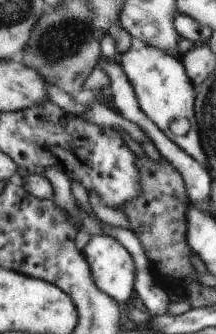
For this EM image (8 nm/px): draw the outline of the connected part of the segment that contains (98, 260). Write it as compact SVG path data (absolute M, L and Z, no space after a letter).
M94 235L84 247L94 280L102 291L120 304L134 294L136 266L132 254L109 235Z

